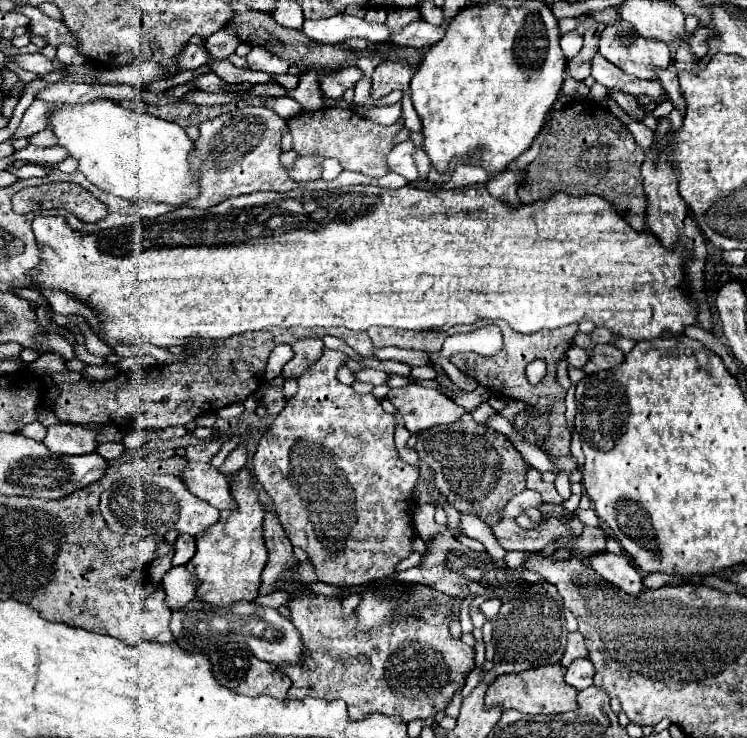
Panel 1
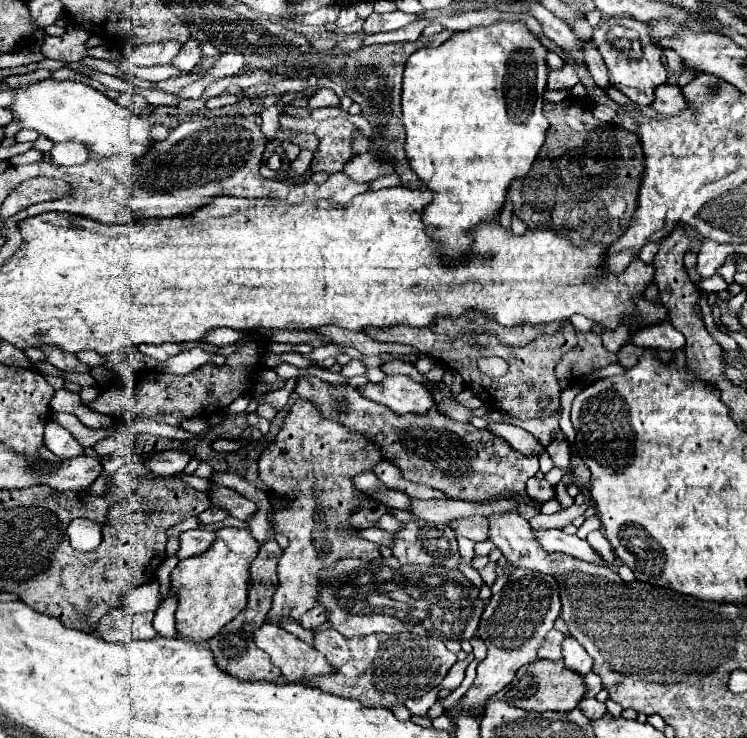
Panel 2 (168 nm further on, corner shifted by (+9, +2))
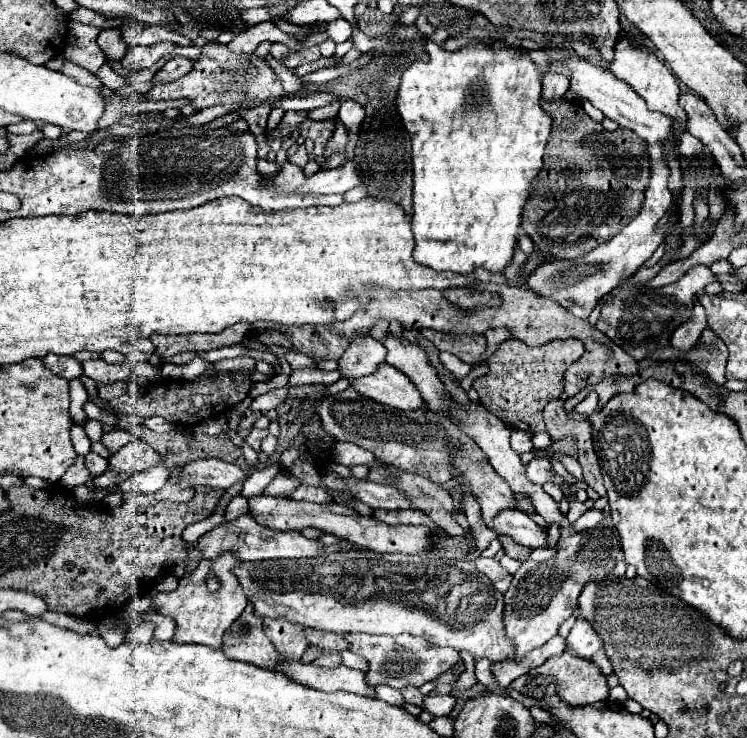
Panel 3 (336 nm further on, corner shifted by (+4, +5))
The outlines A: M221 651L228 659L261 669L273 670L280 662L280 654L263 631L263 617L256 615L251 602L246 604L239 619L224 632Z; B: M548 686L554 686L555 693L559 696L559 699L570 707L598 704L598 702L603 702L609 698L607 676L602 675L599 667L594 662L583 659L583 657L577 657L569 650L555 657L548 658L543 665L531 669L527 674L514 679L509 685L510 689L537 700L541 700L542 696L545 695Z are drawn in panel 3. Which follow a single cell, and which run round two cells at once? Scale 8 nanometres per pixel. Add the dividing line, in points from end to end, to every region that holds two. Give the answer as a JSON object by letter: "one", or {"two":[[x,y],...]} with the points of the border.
{"A":"one","B":"one"}

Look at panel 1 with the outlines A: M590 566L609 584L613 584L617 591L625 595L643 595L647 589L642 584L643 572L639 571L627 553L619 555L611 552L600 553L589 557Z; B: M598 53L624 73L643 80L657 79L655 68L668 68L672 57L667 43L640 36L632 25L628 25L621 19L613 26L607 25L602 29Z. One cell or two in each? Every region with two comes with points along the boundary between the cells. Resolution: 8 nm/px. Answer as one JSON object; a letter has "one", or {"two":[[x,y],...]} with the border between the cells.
{"A":"one","B":"one"}

